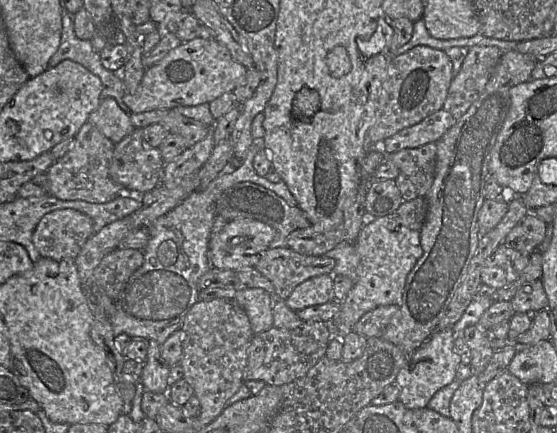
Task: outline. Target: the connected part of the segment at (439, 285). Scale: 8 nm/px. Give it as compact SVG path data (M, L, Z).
M516 50L504 52L479 98L436 142L435 177L426 195L428 211L420 230L423 254L407 277L398 312L379 336L399 347L408 358L435 332L465 278L478 247L478 214L493 148L510 111L510 90L531 79L539 60Z

